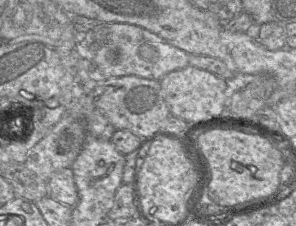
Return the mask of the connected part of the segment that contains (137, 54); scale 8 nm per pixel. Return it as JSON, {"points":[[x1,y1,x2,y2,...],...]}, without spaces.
{"points":[[127,23,99,24,76,44,81,57,81,80,101,83,127,75,160,80,166,74,189,65,189,54,164,41,151,31]]}

